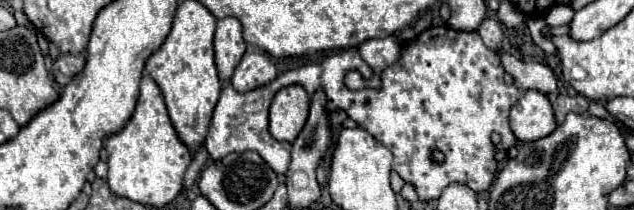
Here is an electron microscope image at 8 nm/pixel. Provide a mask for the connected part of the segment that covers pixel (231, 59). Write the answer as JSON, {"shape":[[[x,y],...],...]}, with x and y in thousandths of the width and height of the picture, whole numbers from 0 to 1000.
{"shape":[[[353,81],[344,100],[338,167],[338,243],[344,367],[350,395],[360,395],[388,243],[388,205],[382,186],[382,119],[375,90]]]}

